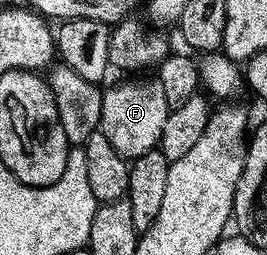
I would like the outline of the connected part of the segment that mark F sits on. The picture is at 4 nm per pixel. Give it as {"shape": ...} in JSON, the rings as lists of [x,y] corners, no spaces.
{"shape":[[[156,77],[149,78],[131,80],[102,93],[100,131],[120,154],[131,160],[156,149],[171,109],[161,82]]]}

